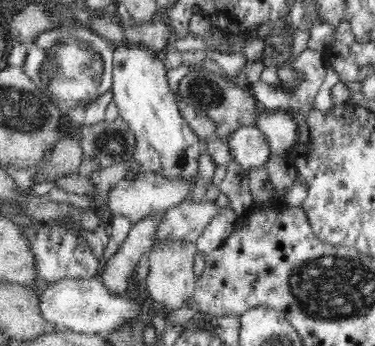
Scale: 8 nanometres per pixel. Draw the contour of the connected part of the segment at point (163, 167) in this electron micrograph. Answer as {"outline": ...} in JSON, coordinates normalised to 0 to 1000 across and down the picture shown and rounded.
{"outline":[[[304,136],[304,228],[299,228],[301,292],[317,315],[317,338],[341,353],[360,396],[363,431],[355,448],[373,486],[437,512],[483,512],[517,517],[531,497],[533,402],[523,393],[501,353],[480,332],[467,277],[456,269],[445,197],[435,185],[432,162],[416,159],[379,136]]]}

